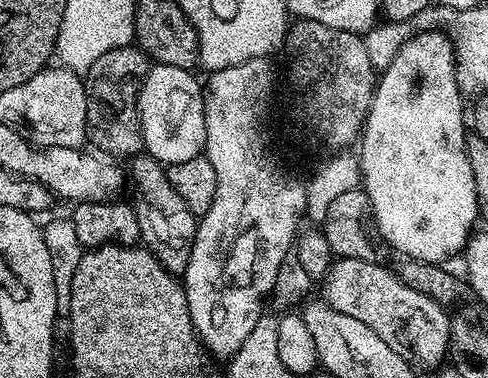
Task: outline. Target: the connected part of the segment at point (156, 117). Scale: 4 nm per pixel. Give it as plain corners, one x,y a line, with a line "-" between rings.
155,64
139,84
139,121
146,155
164,166
189,162
189,158
204,155
205,134
204,85
189,68

